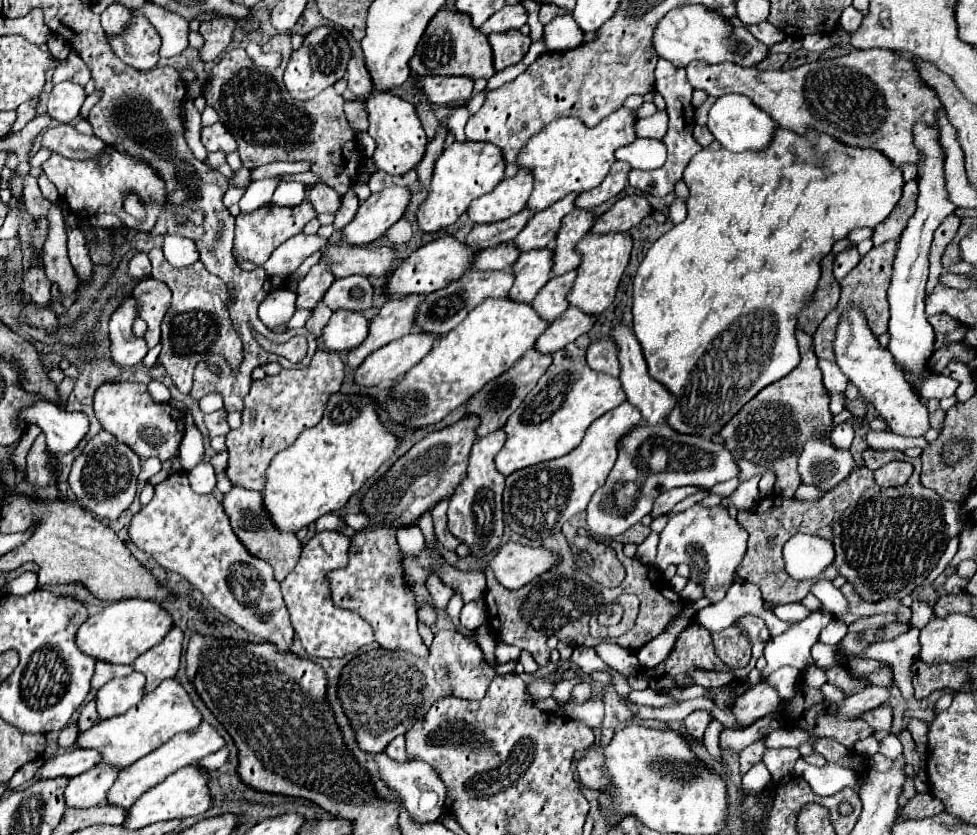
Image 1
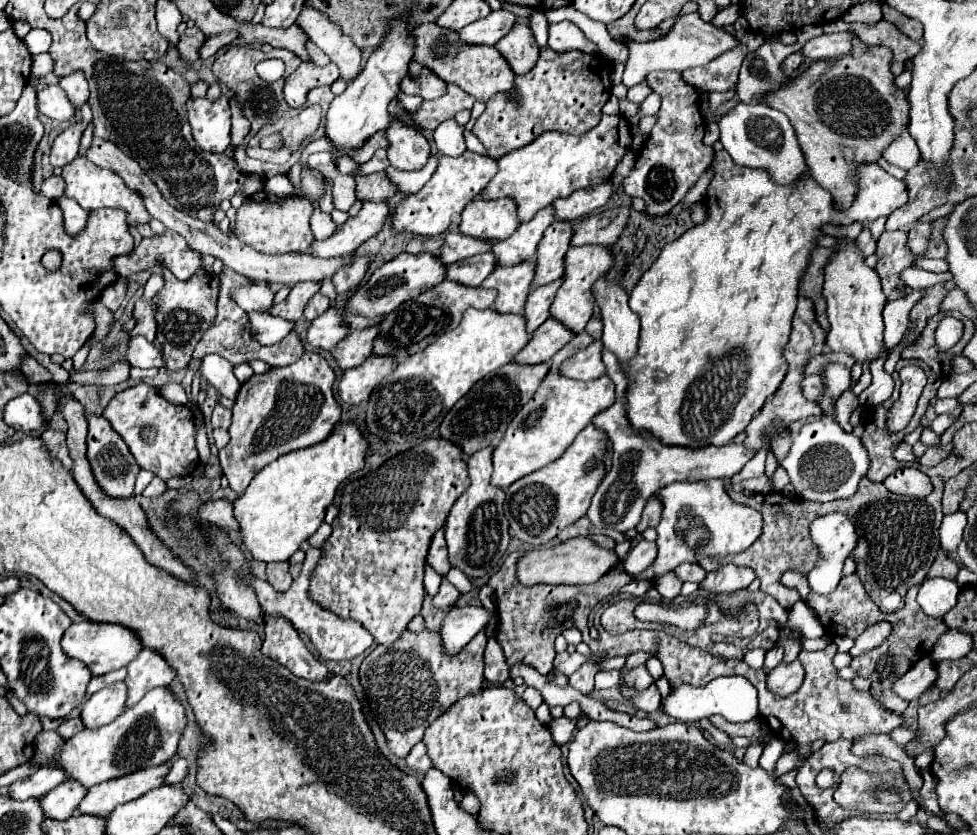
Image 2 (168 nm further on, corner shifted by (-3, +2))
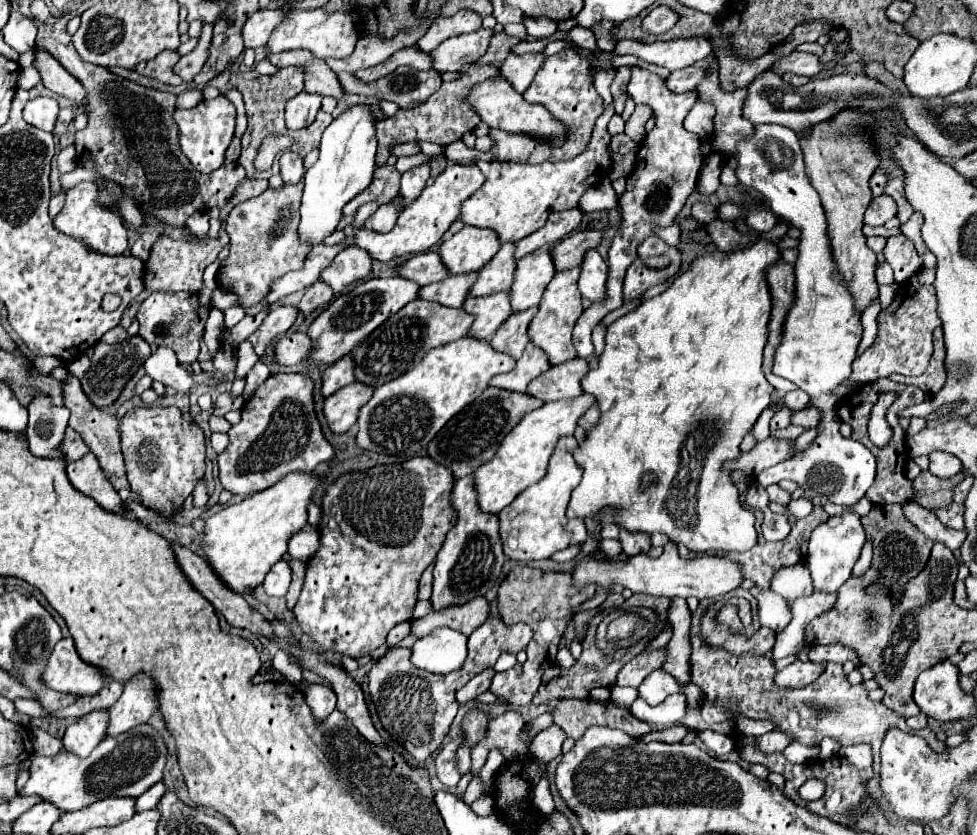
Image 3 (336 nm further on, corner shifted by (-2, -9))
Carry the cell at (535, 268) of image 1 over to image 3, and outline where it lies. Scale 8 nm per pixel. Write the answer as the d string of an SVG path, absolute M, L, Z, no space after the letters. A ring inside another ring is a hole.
M493 293L489 297L469 297L463 303L465 313L473 315L473 327L469 327L469 337L491 339L497 327L511 315L509 293Z

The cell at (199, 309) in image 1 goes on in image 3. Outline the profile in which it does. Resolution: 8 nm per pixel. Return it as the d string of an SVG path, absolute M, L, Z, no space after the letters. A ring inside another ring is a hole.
M151 293L139 307L137 311L137 321L141 325L139 329L139 335L153 347L171 347L179 359L181 365L191 365L193 361L197 361L197 355L199 355L199 341L203 337L203 325L205 325L205 319L209 315L209 309L197 305L191 315L187 313L189 311L189 305L187 303L181 303L181 299L187 299L191 295L185 295L185 293Z

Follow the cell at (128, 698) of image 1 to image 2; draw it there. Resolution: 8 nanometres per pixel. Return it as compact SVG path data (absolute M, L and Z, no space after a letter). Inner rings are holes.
M118 682L92 694L82 708L86 728L100 728L116 720L126 706L126 684Z

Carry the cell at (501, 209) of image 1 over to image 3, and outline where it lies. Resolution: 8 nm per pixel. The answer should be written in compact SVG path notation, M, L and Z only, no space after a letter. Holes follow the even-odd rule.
M463 227L439 247L441 261L449 275L465 275L481 269L499 251L501 241L491 229Z

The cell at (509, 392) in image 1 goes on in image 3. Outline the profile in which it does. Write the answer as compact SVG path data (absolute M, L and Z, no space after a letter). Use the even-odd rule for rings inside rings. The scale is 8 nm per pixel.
M487 387L471 405L467 405L463 411L459 411L455 417L447 421L447 425L427 445L427 455L433 461L449 467L453 471L453 479L463 479L469 473L473 473L479 465L487 463L499 449L505 435L527 413L531 413L533 409L539 409L541 405L543 405L541 399L533 399L525 393Z

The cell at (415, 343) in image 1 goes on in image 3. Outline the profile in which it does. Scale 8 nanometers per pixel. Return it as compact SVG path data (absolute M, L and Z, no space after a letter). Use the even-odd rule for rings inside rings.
M355 381L339 389L331 397L327 397L323 403L323 415L327 419L329 429L335 435L351 429L357 421L359 409L371 399L371 395L373 395L373 387Z

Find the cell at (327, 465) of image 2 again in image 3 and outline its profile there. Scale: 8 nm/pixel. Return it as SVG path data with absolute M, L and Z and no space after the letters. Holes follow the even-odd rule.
M291 473L281 483L275 483L273 487L259 491L237 505L227 505L205 521L201 549L207 557L209 567L223 581L225 587L229 587L233 593L243 595L247 591L255 591L263 583L269 569L287 553L289 537L307 525L307 505L311 503L311 495L317 485L319 485L319 479L313 473Z

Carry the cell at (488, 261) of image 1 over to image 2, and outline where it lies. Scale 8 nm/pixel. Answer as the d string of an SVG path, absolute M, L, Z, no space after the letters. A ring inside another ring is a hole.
M484 252L472 258L464 258L460 262L454 262L448 266L446 278L466 284L466 286L480 286L486 276L490 276L490 272L494 272L496 268L496 256L494 252Z

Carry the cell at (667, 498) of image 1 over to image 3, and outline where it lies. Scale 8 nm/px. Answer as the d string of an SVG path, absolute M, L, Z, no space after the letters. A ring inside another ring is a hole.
M621 529L619 543L621 543L623 553L627 557L633 557L633 555L639 555L639 553L647 553L651 549L651 537L647 533L629 533L629 531Z

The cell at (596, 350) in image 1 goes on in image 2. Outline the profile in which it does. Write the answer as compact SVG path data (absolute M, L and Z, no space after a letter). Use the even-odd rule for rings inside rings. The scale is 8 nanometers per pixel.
M594 340L588 348L568 358L562 364L562 374L568 378L576 378L576 380L594 380L594 378L604 376L606 366L602 362L602 342Z

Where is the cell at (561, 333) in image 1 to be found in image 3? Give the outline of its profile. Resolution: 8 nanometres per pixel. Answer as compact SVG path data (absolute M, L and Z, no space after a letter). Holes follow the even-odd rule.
M527 343L523 357L517 361L515 369L503 375L495 375L491 379L489 385L499 387L499 389L507 389L507 391L517 391L523 393L527 389L527 385L539 377L541 373L545 373L549 369L549 361L545 359L545 353L539 347L533 347L533 343Z

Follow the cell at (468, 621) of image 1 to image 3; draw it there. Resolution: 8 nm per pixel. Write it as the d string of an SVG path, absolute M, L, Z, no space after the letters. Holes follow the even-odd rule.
M437 627L411 647L411 663L423 671L445 675L457 671L467 657L467 637L449 627Z

